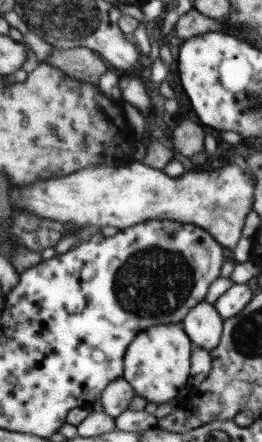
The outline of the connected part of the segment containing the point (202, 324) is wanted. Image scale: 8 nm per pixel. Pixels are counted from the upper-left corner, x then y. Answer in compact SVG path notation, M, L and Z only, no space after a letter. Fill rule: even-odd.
M203 301L187 312L182 320L182 328L196 348L209 351L218 344L222 321L214 306Z

